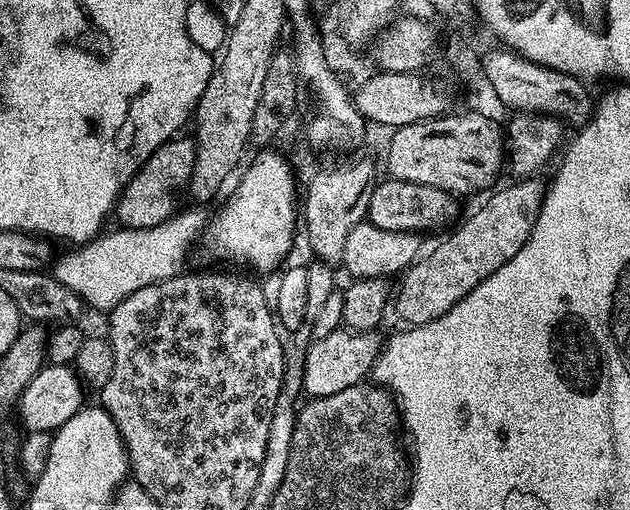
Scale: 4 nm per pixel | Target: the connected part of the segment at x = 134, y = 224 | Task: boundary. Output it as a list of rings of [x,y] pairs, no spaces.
[[[175,137],[160,145],[152,157],[137,173],[126,182],[118,195],[113,214],[118,215],[118,223],[128,230],[152,229],[162,222],[167,222],[176,212],[174,202],[178,199],[178,190],[189,188],[192,169],[196,161],[196,149],[193,138]]]

